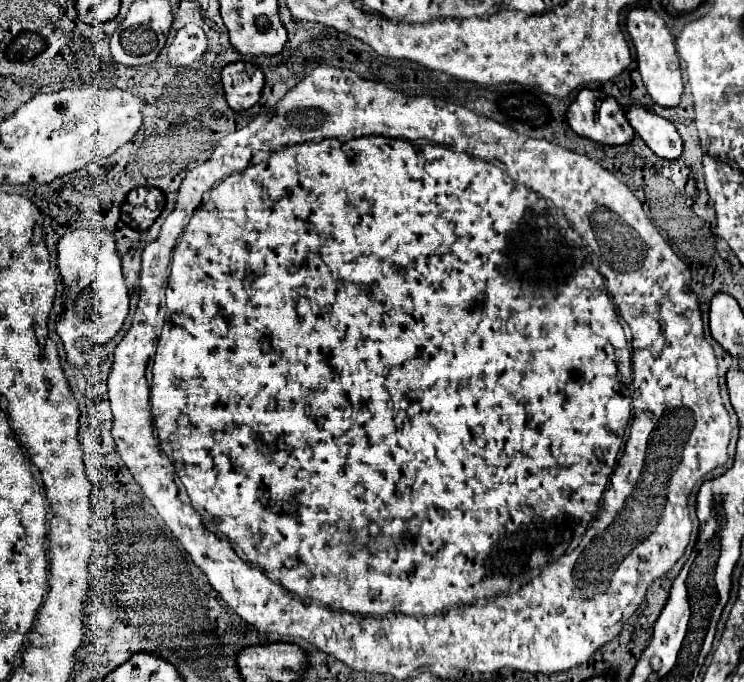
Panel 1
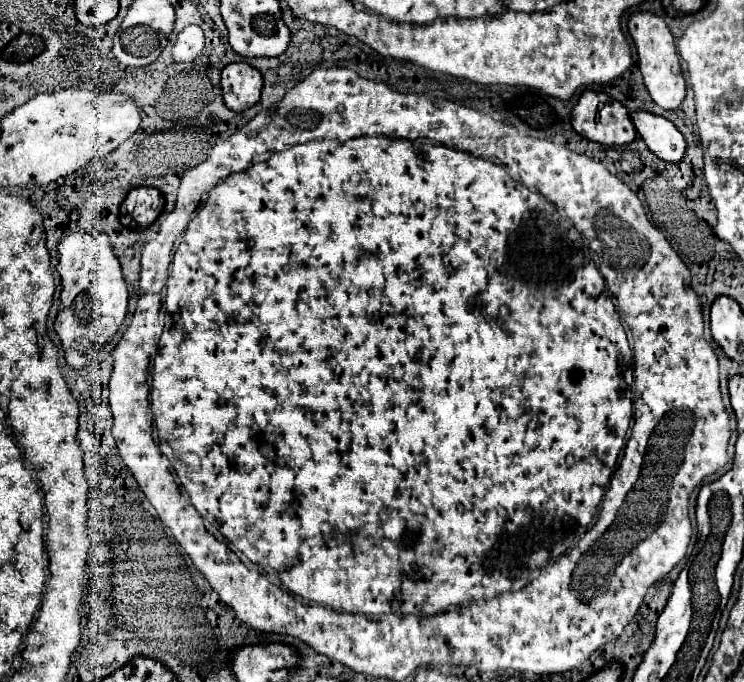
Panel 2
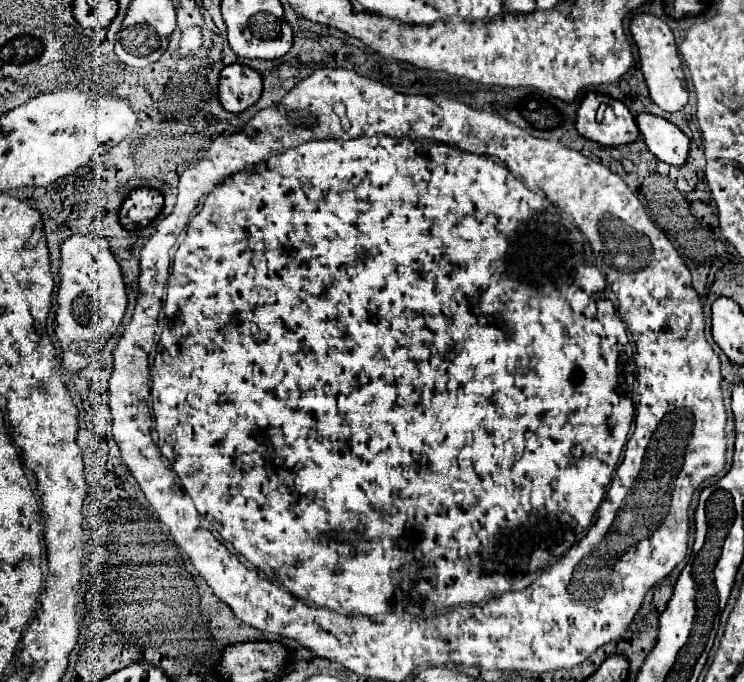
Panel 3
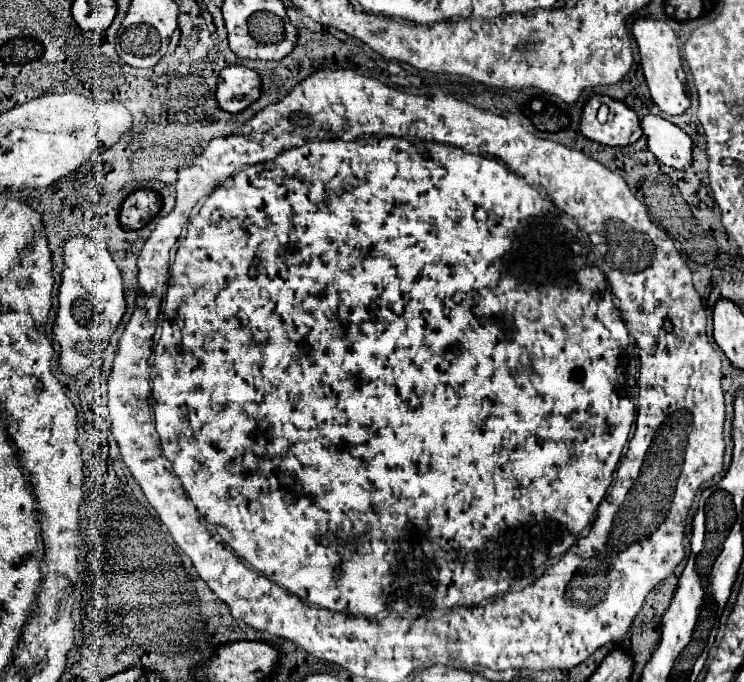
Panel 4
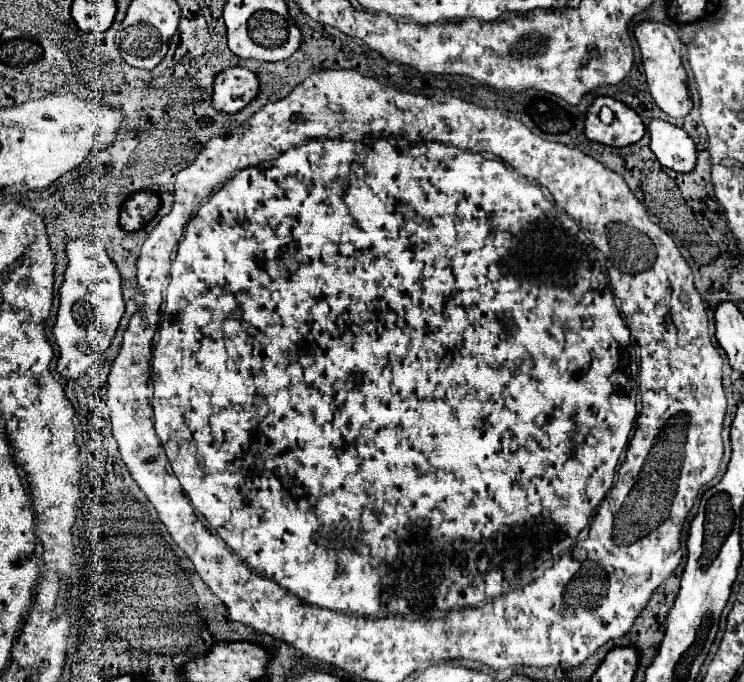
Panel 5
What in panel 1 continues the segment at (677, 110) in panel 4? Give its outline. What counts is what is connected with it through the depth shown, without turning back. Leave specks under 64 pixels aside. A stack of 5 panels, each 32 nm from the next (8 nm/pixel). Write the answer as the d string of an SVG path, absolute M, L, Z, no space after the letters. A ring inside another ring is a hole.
M632 8L626 16L626 30L634 42L638 54L638 70L648 94L660 106L676 106L682 96L682 74L680 60L674 48L674 38L664 26L664 20L652 8Z

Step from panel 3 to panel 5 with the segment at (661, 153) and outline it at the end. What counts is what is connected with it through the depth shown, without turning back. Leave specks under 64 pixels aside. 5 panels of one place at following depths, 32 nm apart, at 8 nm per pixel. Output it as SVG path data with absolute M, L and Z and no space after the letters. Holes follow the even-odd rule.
M648 118L644 124L650 134L650 150L662 166L676 172L690 172L694 168L696 144L682 128L660 118Z

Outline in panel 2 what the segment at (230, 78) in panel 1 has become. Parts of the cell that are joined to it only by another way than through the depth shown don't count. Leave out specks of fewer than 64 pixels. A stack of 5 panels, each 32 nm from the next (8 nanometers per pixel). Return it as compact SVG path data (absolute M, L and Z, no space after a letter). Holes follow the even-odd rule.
M236 62L228 64L222 70L222 98L226 106L234 112L244 112L250 106L254 106L260 100L264 78L262 74L246 64L246 62Z

